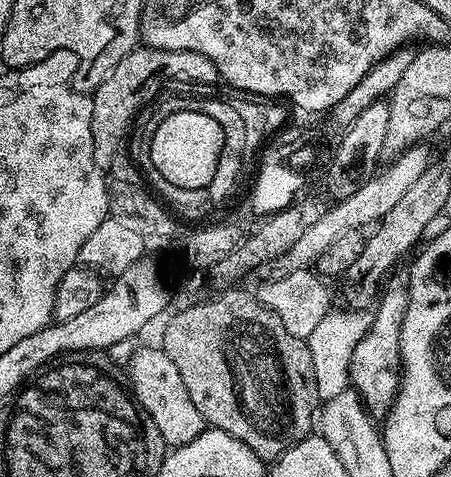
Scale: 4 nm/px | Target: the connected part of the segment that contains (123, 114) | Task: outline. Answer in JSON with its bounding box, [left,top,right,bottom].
[90,48,221,169]

